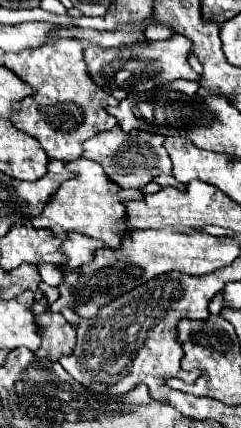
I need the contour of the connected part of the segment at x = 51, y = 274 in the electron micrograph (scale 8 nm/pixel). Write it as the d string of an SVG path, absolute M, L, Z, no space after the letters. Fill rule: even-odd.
M39 264L37 268L39 268L39 272L41 272L43 282L47 282L49 286L57 286L57 284L61 282L63 272L59 270L59 266L51 266L51 264Z

